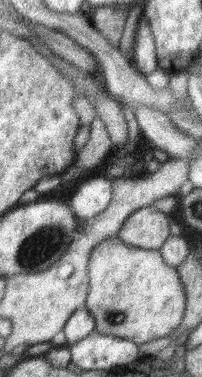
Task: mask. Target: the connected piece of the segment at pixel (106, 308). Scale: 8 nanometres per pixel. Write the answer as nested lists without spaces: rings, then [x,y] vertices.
[[[117,236],[100,241],[88,260],[90,291],[85,307],[95,318],[95,330],[144,344],[168,337],[182,324],[186,294],[177,268],[170,266],[159,250],[130,246]]]

